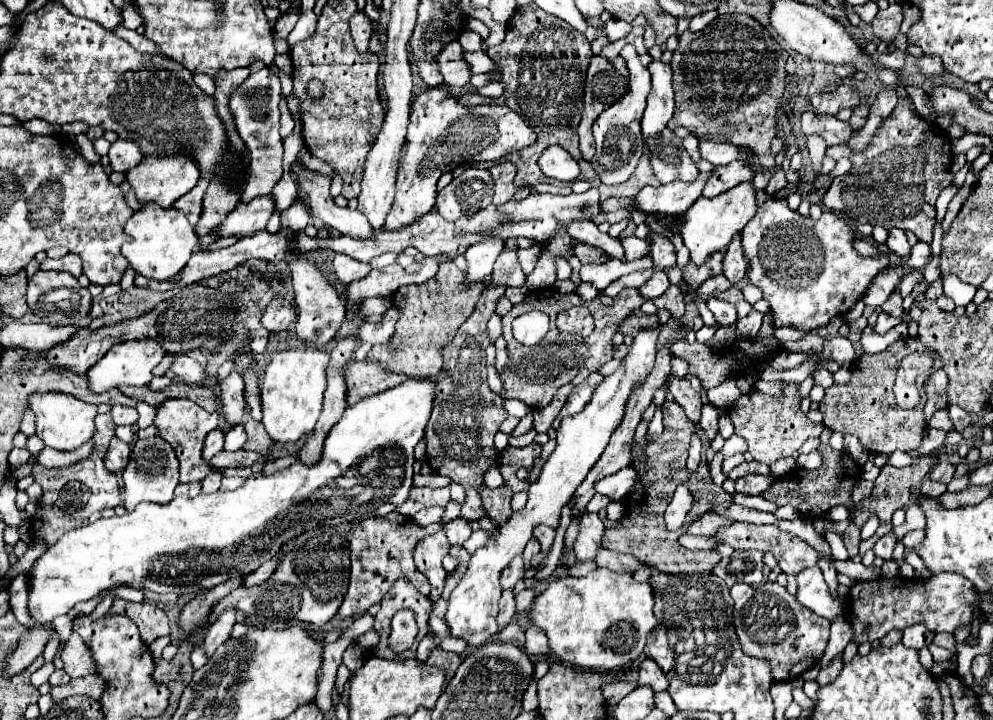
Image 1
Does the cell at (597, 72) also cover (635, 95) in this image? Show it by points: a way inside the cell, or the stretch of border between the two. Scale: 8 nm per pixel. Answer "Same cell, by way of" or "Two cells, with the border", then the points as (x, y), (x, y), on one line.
Two cells, with the border (591, 162), (595, 158), (593, 122), (596, 121), (598, 115), (604, 109), (613, 105), (626, 92), (627, 78)

